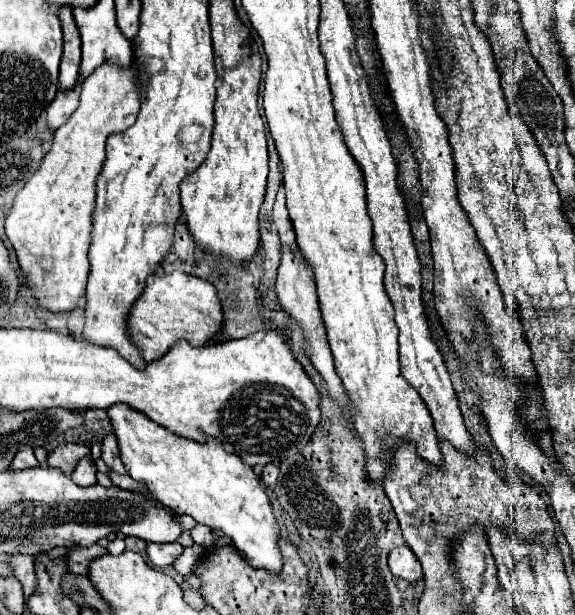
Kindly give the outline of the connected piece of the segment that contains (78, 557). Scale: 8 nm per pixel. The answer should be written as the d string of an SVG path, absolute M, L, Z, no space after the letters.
M93 544L89 548L75 546L75 550L67 556L67 560L69 560L69 572L79 574L79 576L87 576L91 560L95 560L95 558L99 558L103 554L107 554L107 550L101 548L99 544Z

